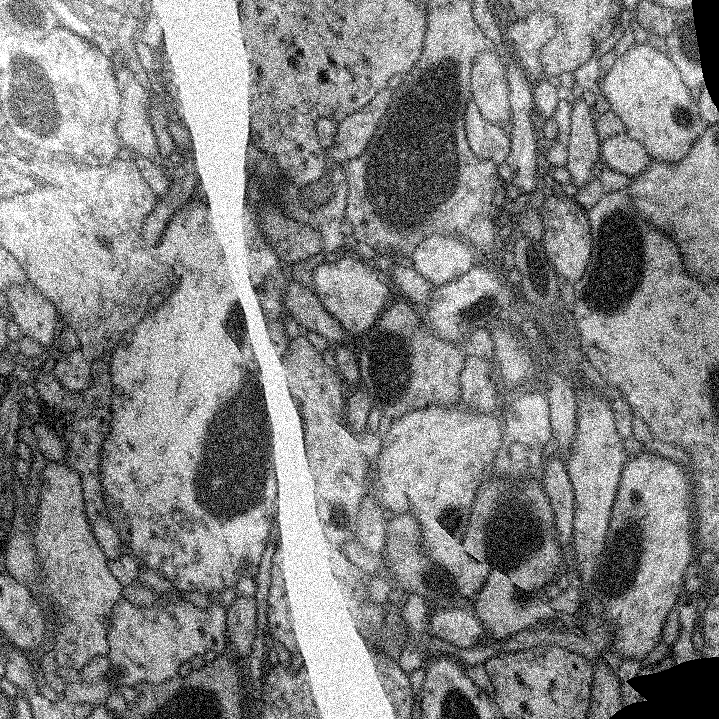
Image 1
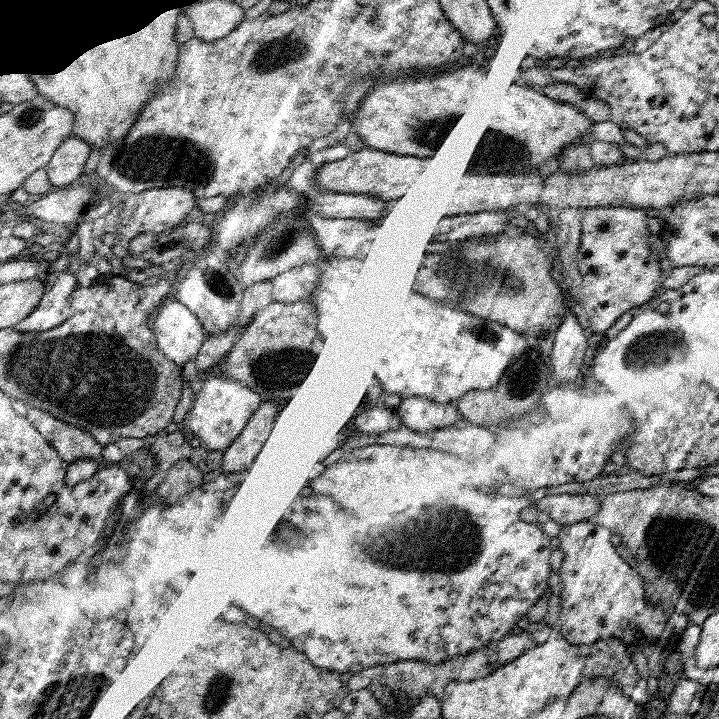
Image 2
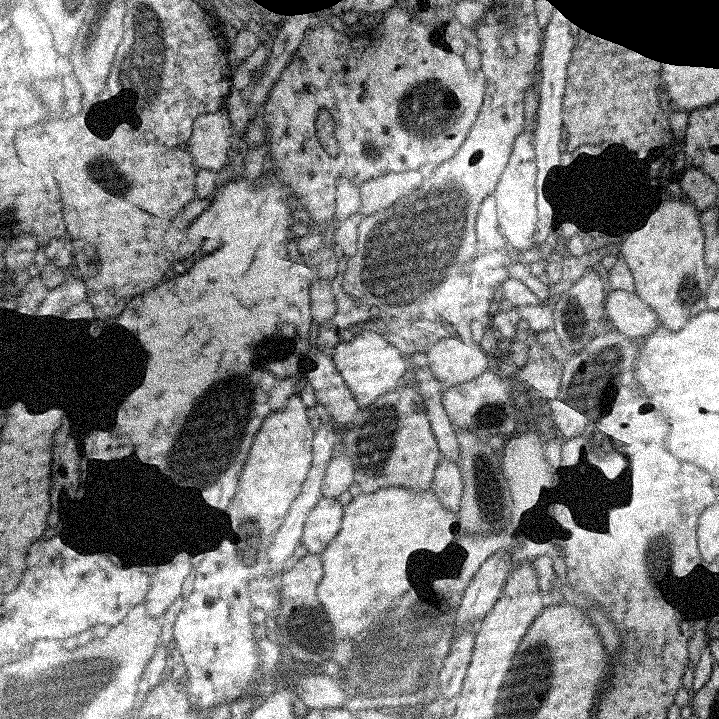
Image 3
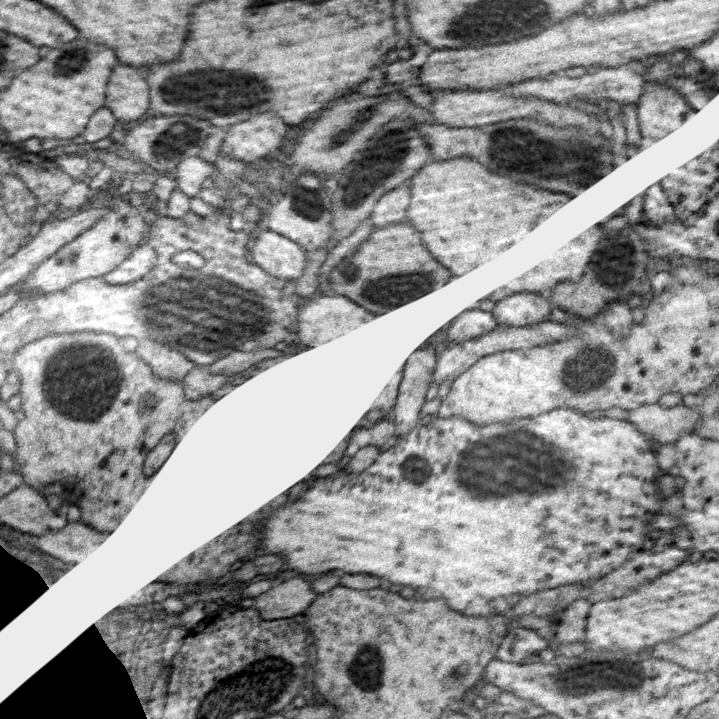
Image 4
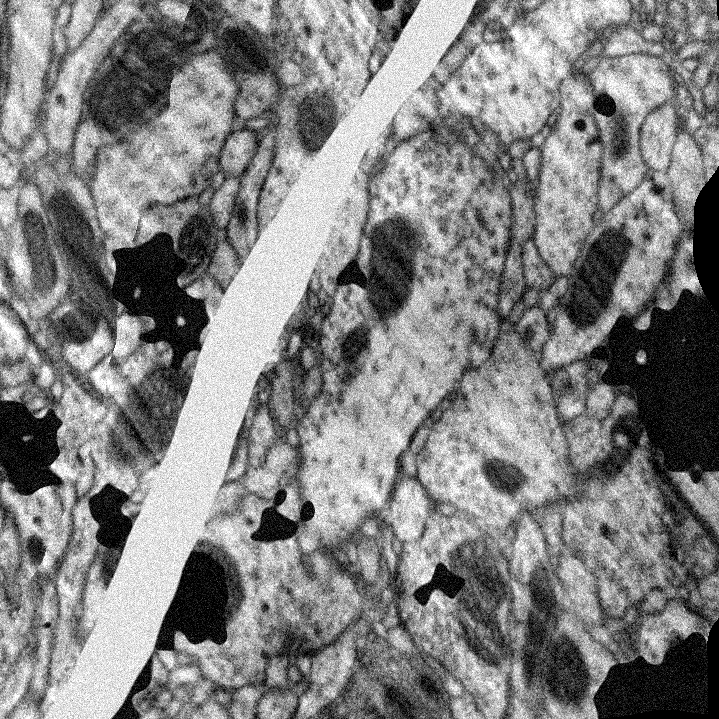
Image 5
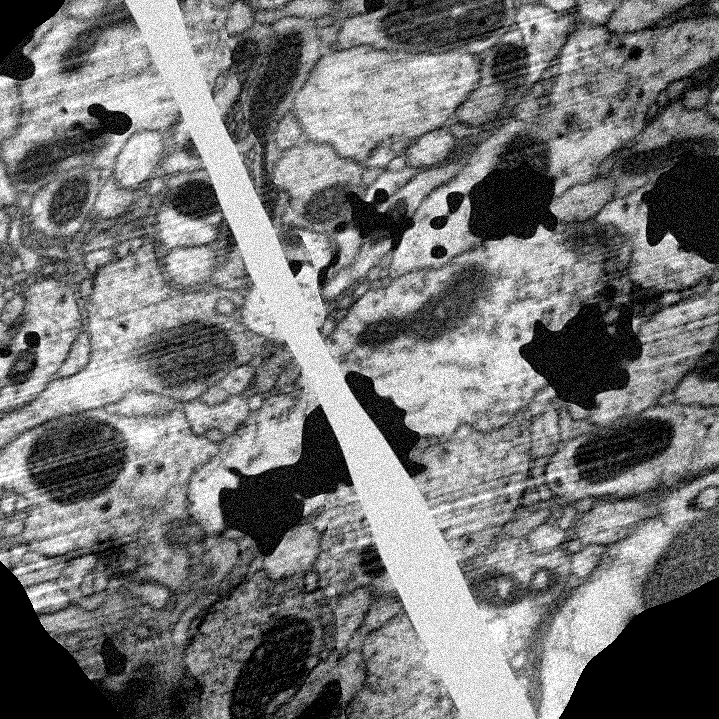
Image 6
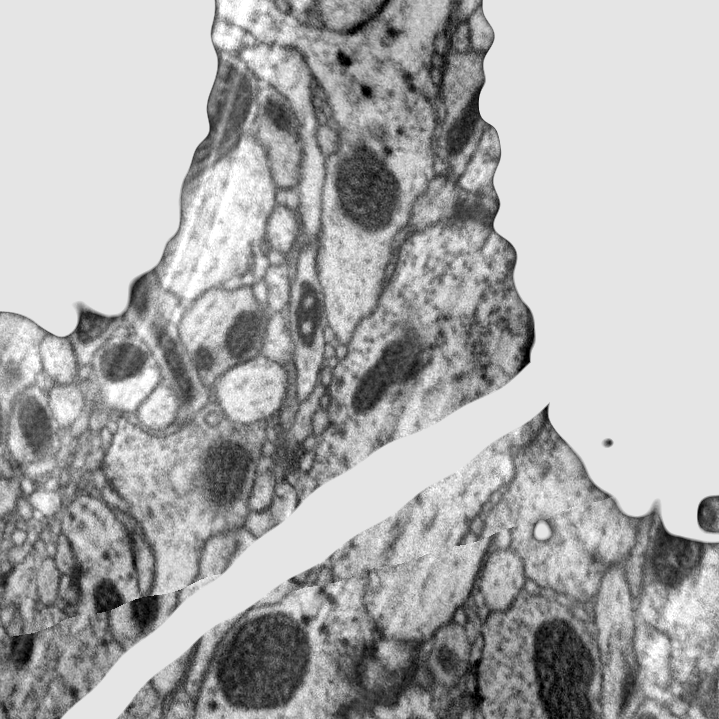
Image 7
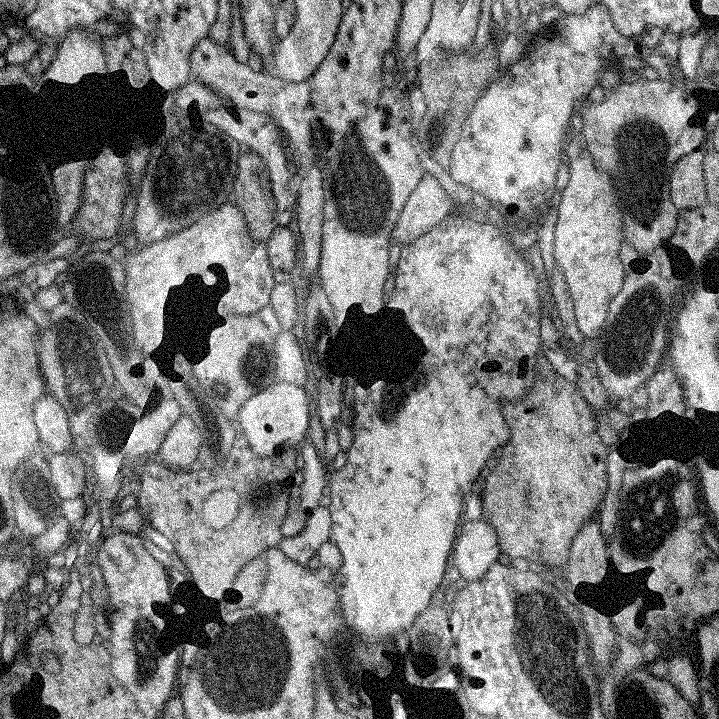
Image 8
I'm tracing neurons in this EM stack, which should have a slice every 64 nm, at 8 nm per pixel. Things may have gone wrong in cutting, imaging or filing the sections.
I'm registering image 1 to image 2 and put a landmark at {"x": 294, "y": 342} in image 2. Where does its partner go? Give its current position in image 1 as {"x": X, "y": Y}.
{"x": 419, "y": 374}

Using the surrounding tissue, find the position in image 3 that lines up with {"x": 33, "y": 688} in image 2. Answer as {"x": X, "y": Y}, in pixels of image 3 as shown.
{"x": 170, "y": 31}

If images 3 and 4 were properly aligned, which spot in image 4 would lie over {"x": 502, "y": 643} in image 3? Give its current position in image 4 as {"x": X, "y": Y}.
{"x": 490, "y": 65}

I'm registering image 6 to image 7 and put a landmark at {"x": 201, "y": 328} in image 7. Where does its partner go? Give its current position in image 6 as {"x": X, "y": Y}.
{"x": 292, "y": 171}

